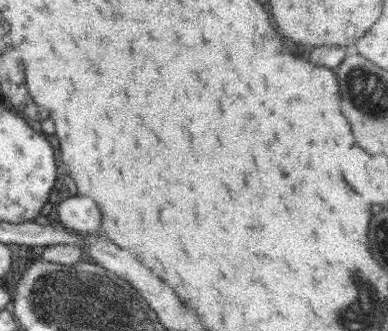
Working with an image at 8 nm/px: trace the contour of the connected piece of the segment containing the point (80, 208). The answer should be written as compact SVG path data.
M65 195L56 217L61 224L79 233L96 233L101 227L101 211L93 199Z

